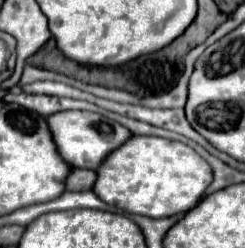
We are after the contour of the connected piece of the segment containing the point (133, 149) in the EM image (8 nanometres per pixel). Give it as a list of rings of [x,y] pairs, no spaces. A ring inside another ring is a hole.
[[[134,135],[122,147],[112,151],[98,167],[98,181],[94,193],[108,205],[120,207],[128,213],[146,215],[152,219],[188,213],[204,197],[212,183],[210,165],[192,147],[180,141],[162,137]]]

